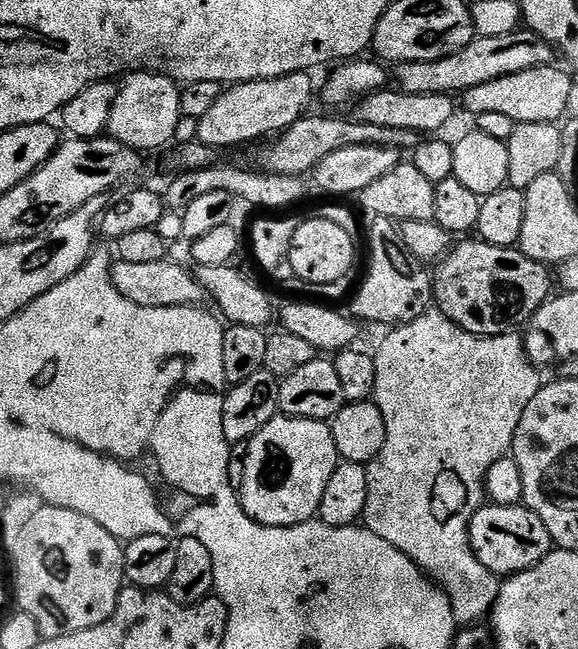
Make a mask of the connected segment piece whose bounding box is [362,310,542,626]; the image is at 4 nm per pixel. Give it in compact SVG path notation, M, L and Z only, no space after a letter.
M430 310L426 314L422 314L422 318L414 318L414 322L393 327L389 332L392 333L381 342L380 349L375 349L374 352L376 369L374 370L374 390L372 391L372 400L378 406L378 410L382 410L382 422L386 422L386 442L382 442L382 450L378 450L376 457L366 466L368 469L368 493L366 494L366 510L362 517L362 524L374 534L378 534L378 538L390 542L390 546L402 550L402 554L409 556L420 567L421 572L427 574L439 585L441 591L449 598L457 625L476 626L483 621L480 619L483 616L485 619L495 606L502 580L490 570L486 570L486 566L482 566L482 562L478 562L478 558L470 546L468 527L473 514L483 508L486 503L484 490L486 474L490 470L490 466L494 466L494 462L498 462L511 453L514 434L518 430L518 422L522 422L522 414L526 414L526 406L530 406L534 394L538 394L538 390L542 387L542 379L540 380L539 374L536 373L539 372L537 365L528 361L523 335L516 332L507 332L501 336L475 336L462 330L454 322L450 322L450 318L446 318L446 314L442 314L439 310Z

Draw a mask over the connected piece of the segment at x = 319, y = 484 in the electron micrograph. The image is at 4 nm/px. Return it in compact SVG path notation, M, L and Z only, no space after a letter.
M278 414L247 441L247 448L244 473L238 476L238 495L240 505L250 519L271 528L292 528L295 524L304 524L319 513L322 494L326 494L326 486L330 483L330 474L334 474L336 465L341 463L334 446L331 423Z

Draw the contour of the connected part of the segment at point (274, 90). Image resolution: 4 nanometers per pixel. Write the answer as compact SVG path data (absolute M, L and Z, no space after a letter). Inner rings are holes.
M295 72L273 80L255 80L225 87L218 102L214 102L214 106L198 120L197 141L211 148L223 150L236 148L239 144L251 145L273 134L285 132L309 111L308 103L312 100L310 77L308 72Z

